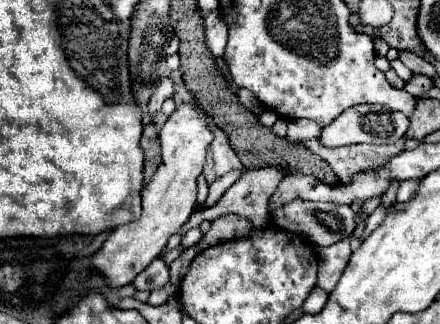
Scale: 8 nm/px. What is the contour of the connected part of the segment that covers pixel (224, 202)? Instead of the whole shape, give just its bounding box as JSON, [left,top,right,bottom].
[179,167,284,236]

